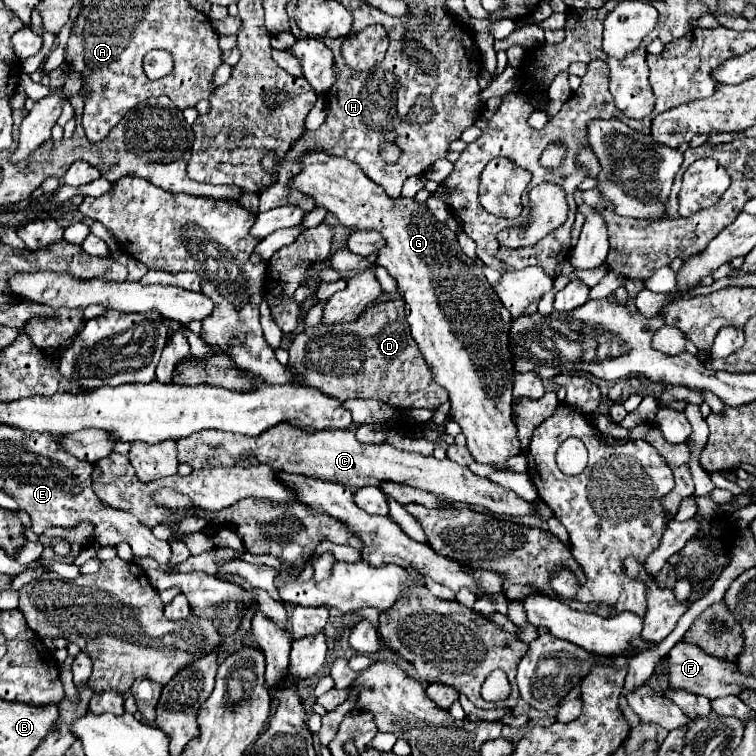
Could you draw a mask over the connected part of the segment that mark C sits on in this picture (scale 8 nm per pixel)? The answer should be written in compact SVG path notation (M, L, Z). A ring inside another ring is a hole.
M289 421L275 425L273 429L261 433L261 437L241 437L233 433L195 433L177 441L177 457L179 463L187 463L193 469L203 467L249 467L267 463L273 469L285 473L299 473L321 477L333 483L349 485L349 487L365 487L379 485L381 481L401 481L411 487L435 493L445 501L453 503L473 503L481 505L497 515L527 515L535 513L537 505L521 499L515 491L493 483L487 477L479 477L469 467L461 467L451 459L435 459L423 457L411 451L399 451L387 443L361 443L357 441L353 431L341 429L323 429L323 431L305 431L297 429Z

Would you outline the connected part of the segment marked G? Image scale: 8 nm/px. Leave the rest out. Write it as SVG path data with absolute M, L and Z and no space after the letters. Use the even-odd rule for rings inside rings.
M307 151L301 157L301 173L291 177L291 189L297 189L315 199L315 205L331 211L341 225L353 229L375 229L379 231L387 245L381 249L377 265L385 267L399 285L399 293L405 301L405 317L411 327L411 335L419 345L429 369L433 371L433 379L449 393L451 415L463 429L467 437L467 449L479 463L495 463L499 469L505 469L505 461L511 455L517 455L519 439L517 427L511 419L511 391L513 391L513 353L509 343L509 329L513 325L511 313L503 307L495 289L487 283L483 269L479 269L459 247L457 235L445 227L445 223L437 221L425 203L415 199L397 197L391 199L381 189L381 185L369 181L365 173L361 173L359 165L345 157L333 157L325 151Z

